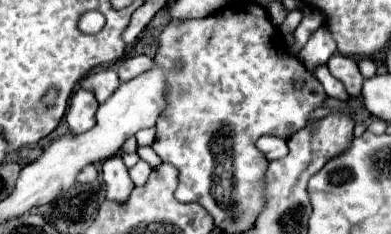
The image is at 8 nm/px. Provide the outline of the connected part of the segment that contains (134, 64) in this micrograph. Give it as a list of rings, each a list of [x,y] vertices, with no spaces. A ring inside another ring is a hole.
[[[136,55],[136,57],[130,57],[130,59],[124,59],[118,67],[118,75],[120,75],[120,81],[130,81],[134,77],[138,77],[140,73],[152,69],[152,59],[146,57],[146,55]]]

